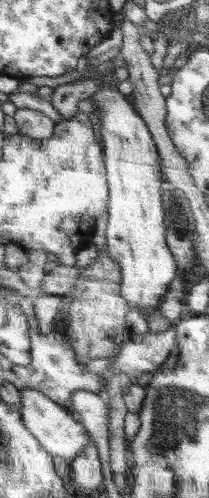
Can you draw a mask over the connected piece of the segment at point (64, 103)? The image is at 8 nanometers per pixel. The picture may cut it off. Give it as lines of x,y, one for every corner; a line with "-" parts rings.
80,79
76,83
58,85
52,89
53,93
49,97
49,101
63,118
69,120
79,112
77,104
81,100
90,98
98,90
98,86
96,79
87,79
87,81

